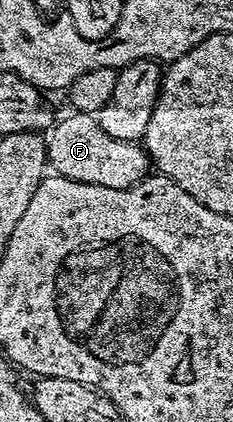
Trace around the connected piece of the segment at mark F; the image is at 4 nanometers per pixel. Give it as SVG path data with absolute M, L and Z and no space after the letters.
M72 112L69 115L63 120L60 118L46 134L46 160L54 174L63 176L67 180L75 180L83 184L103 185L104 188L113 189L134 187L150 174L151 160L144 146L132 140L111 137L103 129L96 116L81 112Z

